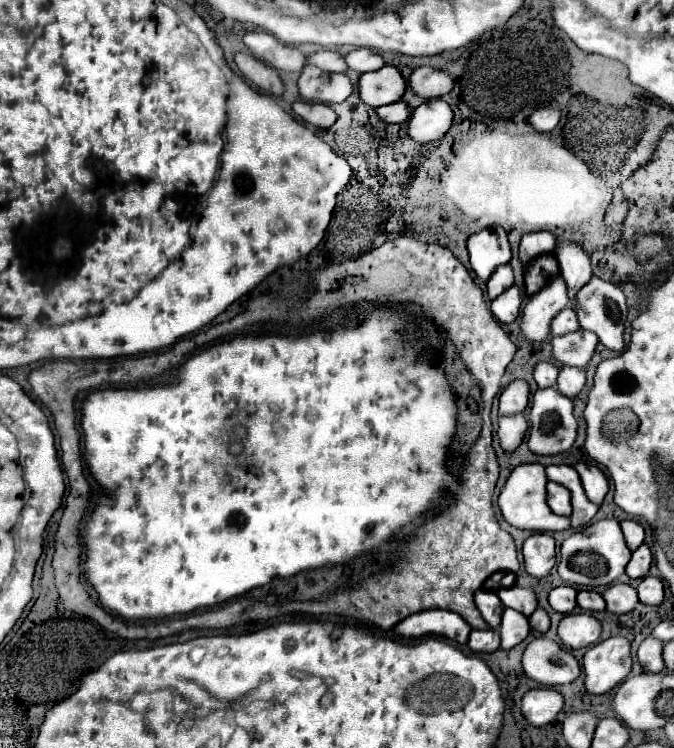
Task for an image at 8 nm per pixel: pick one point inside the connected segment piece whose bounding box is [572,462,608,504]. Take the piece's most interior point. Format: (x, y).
(593, 479)

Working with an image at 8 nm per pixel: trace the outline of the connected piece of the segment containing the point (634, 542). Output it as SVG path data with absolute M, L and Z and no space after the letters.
M624 520L624 522L620 522L620 526L622 526L628 548L636 550L644 542L644 528L636 520Z

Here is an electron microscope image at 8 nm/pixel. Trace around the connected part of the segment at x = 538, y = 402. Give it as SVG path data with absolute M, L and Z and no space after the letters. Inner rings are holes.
M540 388L532 398L532 410L530 410L530 436L528 436L528 448L534 454L540 456L554 456L568 452L576 440L576 418L572 414L572 400L562 396L556 388Z

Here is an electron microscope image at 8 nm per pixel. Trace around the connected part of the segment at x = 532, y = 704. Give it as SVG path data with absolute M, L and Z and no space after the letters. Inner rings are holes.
M534 688L522 696L522 714L532 726L544 726L556 720L562 704L562 694L554 688Z

